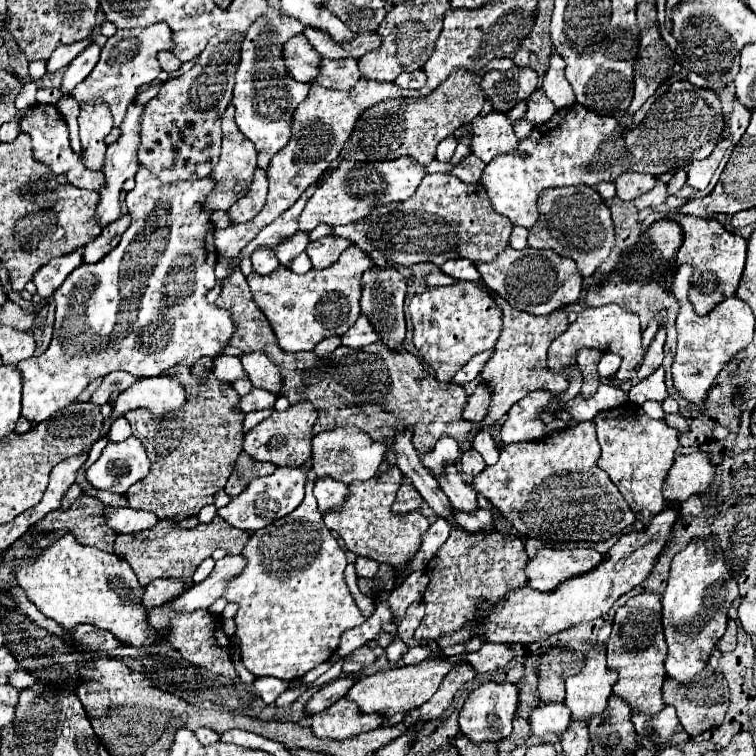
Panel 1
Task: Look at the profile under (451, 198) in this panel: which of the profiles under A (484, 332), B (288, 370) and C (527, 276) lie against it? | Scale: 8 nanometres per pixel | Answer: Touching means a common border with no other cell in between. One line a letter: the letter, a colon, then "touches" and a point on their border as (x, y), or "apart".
A: apart
B: apart
C: touches (493, 257)

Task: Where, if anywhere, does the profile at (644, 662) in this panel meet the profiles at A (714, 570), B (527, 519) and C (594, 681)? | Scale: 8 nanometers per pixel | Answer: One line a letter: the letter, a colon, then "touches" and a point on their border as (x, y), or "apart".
A: touches (664, 637)
B: apart
C: touches (610, 668)

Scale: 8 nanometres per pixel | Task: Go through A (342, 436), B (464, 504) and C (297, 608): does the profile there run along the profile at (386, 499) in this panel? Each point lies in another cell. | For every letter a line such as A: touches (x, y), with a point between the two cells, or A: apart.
A: touches (362, 480)
B: apart
C: touches (325, 524)

